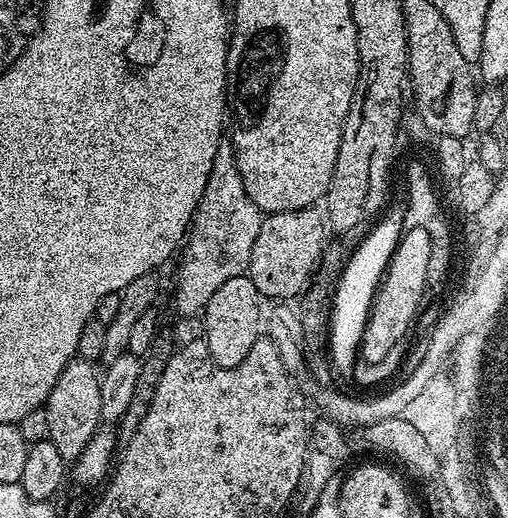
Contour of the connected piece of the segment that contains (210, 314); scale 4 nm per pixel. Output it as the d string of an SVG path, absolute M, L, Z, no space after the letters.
M246 275L229 279L221 283L217 291L213 291L213 299L209 299L207 306L201 310L201 339L209 347L209 355L215 365L220 365L222 369L232 369L241 363L241 359L245 359L245 355L249 355L253 343L261 336L259 301L261 295Z

